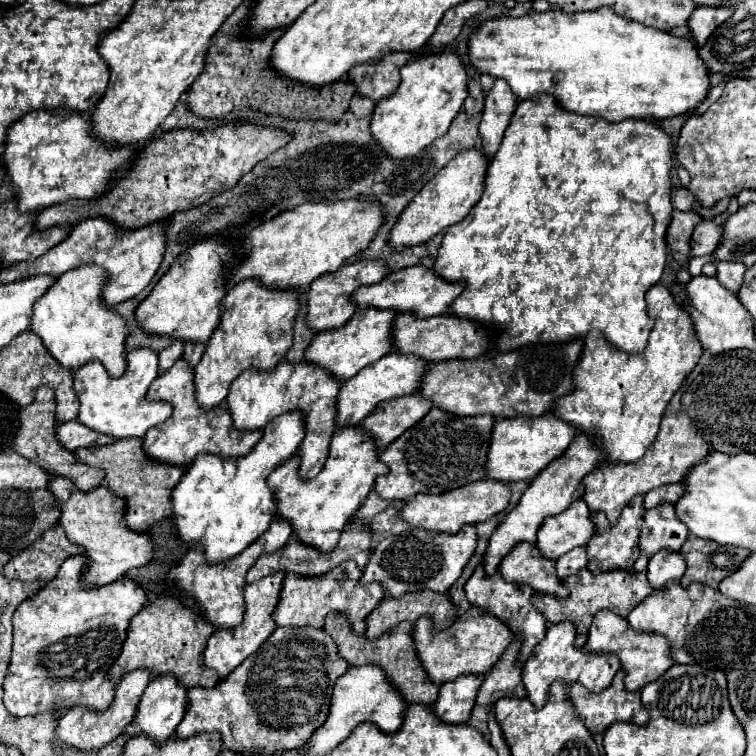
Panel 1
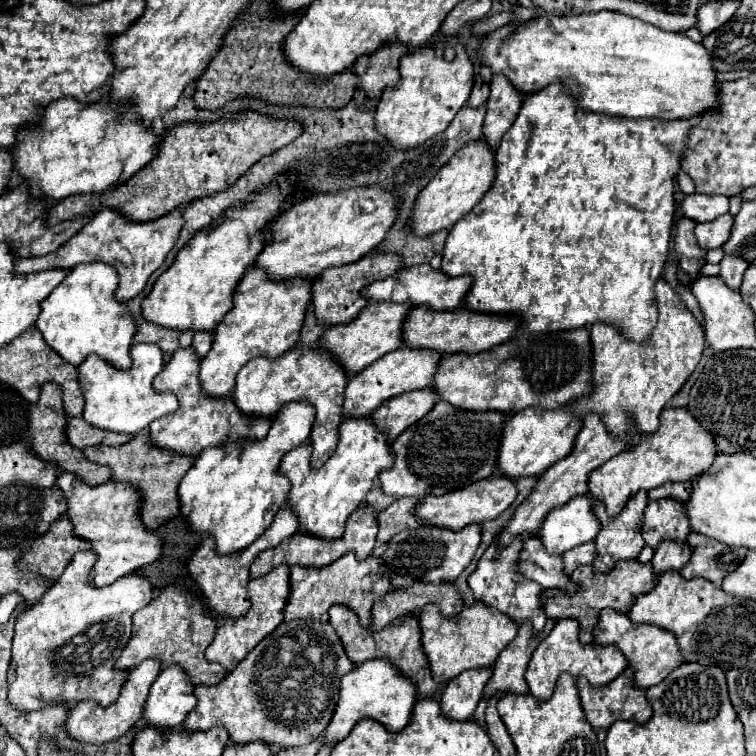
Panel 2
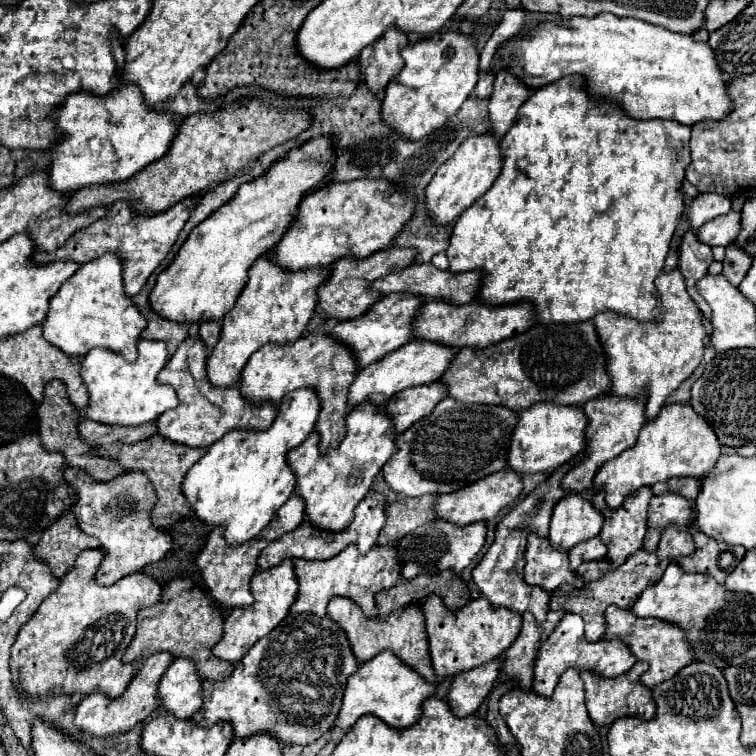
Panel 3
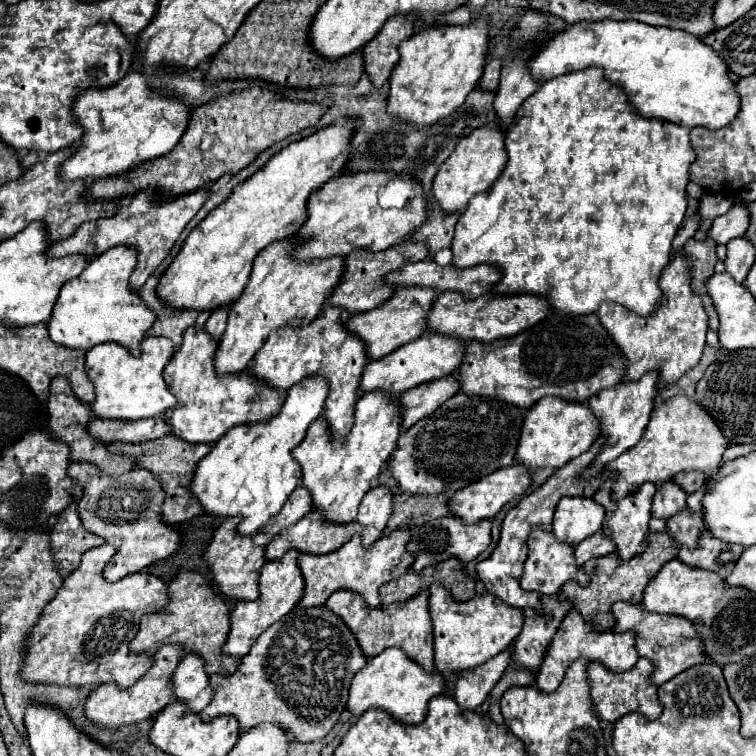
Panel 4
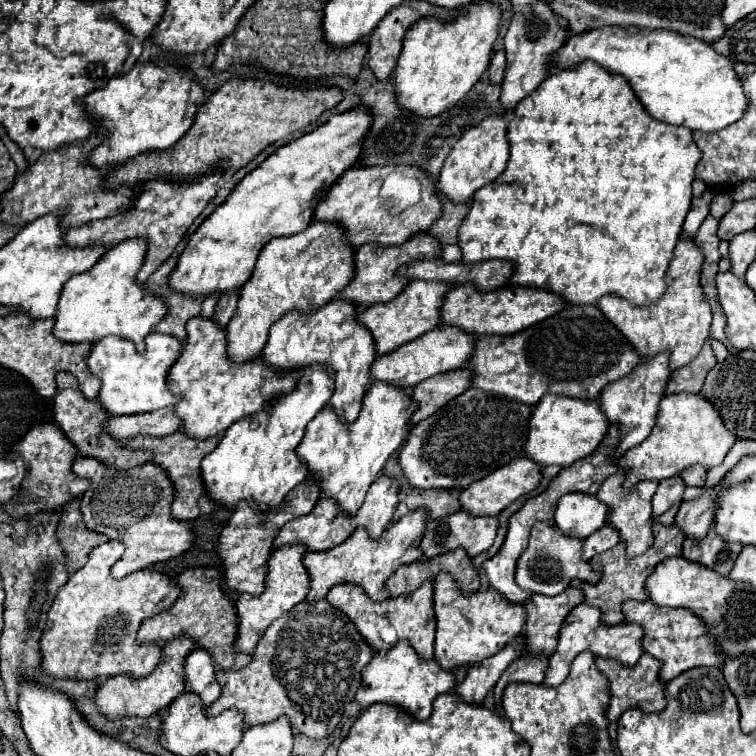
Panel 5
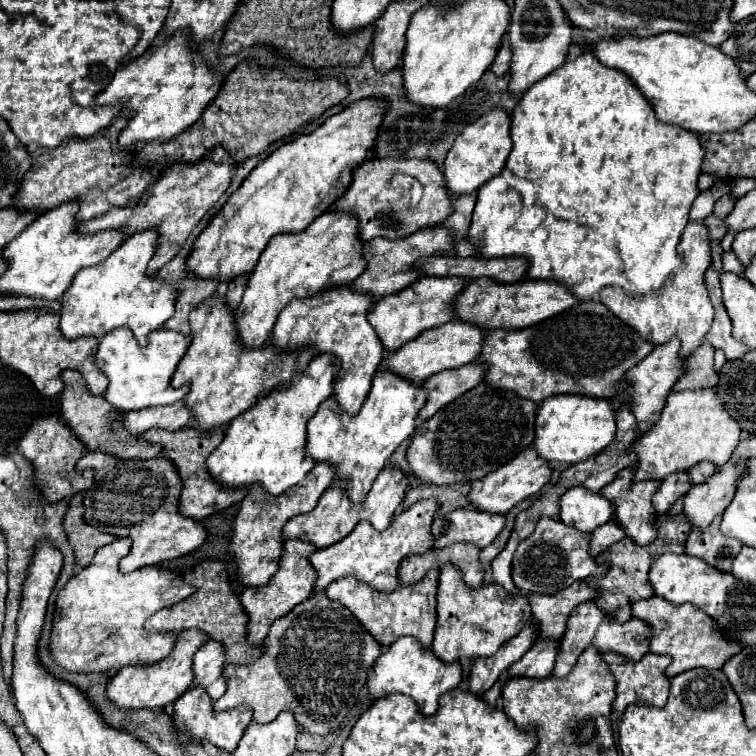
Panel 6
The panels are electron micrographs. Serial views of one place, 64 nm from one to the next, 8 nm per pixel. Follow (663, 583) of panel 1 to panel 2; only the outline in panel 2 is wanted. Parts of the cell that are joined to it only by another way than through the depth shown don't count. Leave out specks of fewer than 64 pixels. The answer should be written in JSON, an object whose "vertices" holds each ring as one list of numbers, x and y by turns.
{"vertices":[[668,540,660,544,660,548,656,548,654,558,652,558,652,570,656,576,662,576,666,572,680,572,686,566,688,556,690,556,688,544,680,546]]}

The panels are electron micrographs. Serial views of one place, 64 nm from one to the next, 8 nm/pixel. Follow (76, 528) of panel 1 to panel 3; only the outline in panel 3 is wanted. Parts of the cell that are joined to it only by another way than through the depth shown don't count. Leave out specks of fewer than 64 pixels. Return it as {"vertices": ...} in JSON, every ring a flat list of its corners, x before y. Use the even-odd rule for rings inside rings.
{"vertices":[[66,468,64,480,78,494,78,502,72,510,80,530,88,536,98,538,100,550,104,550,102,564,96,572,96,582,100,586,110,586,112,582,118,582,120,578,138,572,152,562,158,562,170,550,170,534,152,528,148,512,152,510,152,500,156,500,156,496,152,496,152,484,148,484,144,476,130,472,102,484,94,482,86,472,80,472,78,468],[112,502,124,502,124,508,114,510]]}

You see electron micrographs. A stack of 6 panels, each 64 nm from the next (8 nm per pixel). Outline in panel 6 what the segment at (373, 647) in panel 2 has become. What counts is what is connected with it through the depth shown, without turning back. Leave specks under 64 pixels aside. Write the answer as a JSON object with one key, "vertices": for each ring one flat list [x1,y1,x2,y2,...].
{"vertices":[[434,568,434,572,428,572,428,578,424,578,414,588,396,588,392,594,376,594,372,588,366,588,366,584,360,584,360,580,344,578,336,580,336,584,330,584,326,596,346,606,382,648,390,646,402,636,412,636,424,648,430,648,436,626,436,586,438,570]]}

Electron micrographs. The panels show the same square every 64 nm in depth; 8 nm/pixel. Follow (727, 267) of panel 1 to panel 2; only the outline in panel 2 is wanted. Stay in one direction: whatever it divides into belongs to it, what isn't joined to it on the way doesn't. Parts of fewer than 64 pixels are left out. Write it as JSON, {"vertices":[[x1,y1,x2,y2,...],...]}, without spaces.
{"vertices":[[724,256,720,262,720,278,728,288,738,290,746,268,748,268,746,260,736,260,736,256]]}

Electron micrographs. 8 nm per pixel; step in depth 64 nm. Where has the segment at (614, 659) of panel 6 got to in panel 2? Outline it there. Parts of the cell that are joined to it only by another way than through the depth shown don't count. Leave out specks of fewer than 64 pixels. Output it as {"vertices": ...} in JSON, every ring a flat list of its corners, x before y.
{"vertices":[[626,668,616,680,612,680,612,684,608,684,608,688,592,688,588,680,576,680,576,686,580,692,584,716,594,730,610,728,616,720,636,720,644,724,652,716,652,708,646,704,646,690,632,688,632,668]]}

